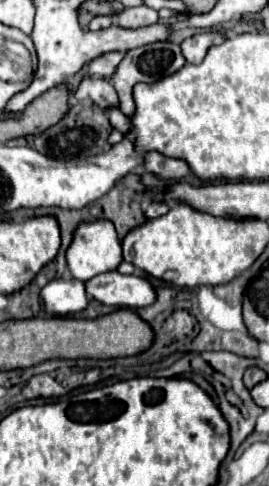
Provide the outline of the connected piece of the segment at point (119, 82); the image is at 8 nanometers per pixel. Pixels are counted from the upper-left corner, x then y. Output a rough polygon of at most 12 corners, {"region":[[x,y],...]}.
{"region":[[180,45],[126,51],[112,75],[118,109],[132,115],[132,85],[152,83],[184,65]]}

